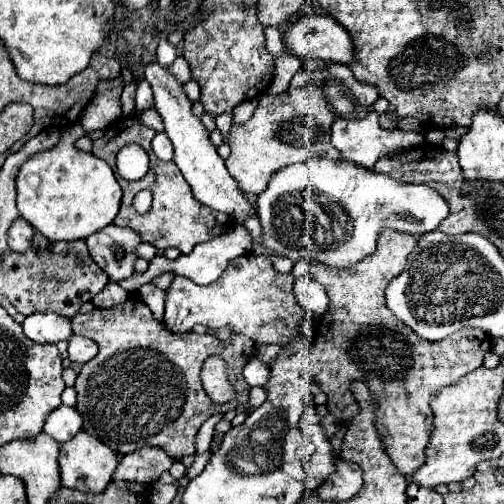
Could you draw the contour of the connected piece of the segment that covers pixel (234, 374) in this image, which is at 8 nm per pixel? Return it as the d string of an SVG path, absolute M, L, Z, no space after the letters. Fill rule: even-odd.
M130 297L126 303L110 307L110 309L94 309L88 315L76 315L72 319L72 331L76 335L90 337L98 343L100 351L98 355L82 365L82 371L76 379L76 391L78 391L78 403L76 409L84 417L82 429L94 437L98 437L102 443L106 443L110 449L114 449L120 455L134 453L142 447L160 447L164 449L172 459L180 459L186 455L194 455L194 437L200 429L200 425L214 413L214 411L228 411L234 409L238 403L246 405L248 397L248 385L244 389L244 377L242 369L248 363L248 359L256 353L256 345L250 337L234 335L226 341L220 341L216 335L196 335L196 333L172 333L162 323L158 323L152 317L152 311L140 297ZM208 357L220 357L228 365L230 381L234 381L234 389L240 397L234 401L218 407L212 403L212 399L204 393L200 371Z

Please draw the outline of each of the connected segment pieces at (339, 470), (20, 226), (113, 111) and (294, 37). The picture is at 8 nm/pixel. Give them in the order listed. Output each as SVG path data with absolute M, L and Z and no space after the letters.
M336 457L336 473L332 473L332 477L328 477L328 481L324 481L324 485L320 485L318 495L324 501L348 501L350 497L354 497L362 487L362 469L352 463L352 461L344 461L340 457Z
M18 217L8 229L8 247L12 251L24 253L32 243L32 235L34 235L34 227L22 217Z
M116 77L116 79L112 79L108 91L96 93L94 99L86 105L86 109L80 117L80 123L86 131L86 135L96 129L106 129L112 121L122 117L122 105L120 105L122 87L124 87L122 77Z
M310 13L298 19L296 23L288 25L288 29L282 33L284 47L288 53L298 55L298 57L308 57L308 59L324 59L332 63L350 63L354 57L354 45L348 35L348 31L330 15L318 15Z

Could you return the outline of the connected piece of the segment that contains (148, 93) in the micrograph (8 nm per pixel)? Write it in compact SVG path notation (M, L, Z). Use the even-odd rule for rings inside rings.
M140 81L138 91L136 91L136 109L144 111L144 109L150 109L150 107L154 107L152 105L152 87L146 81Z

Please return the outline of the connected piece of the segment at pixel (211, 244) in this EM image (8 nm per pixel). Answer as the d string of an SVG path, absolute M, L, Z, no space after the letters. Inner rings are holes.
M236 225L236 229L230 229L228 233L222 233L222 235L214 237L212 241L204 241L204 243L196 245L192 253L180 255L180 257L174 259L174 261L170 261L170 259L166 259L166 257L162 257L162 255L156 255L156 257L150 261L150 267L148 267L146 273L142 273L142 275L136 273L136 275L132 275L132 277L128 277L128 279L124 279L124 281L118 281L118 285L124 287L126 291L138 291L144 283L150 283L158 273L166 273L166 271L170 271L170 273L174 273L174 275L188 277L188 279L192 279L192 281L198 283L198 285L208 285L208 283L216 281L216 279L222 275L222 271L226 269L226 265L228 265L232 259L244 255L244 253L248 253L248 251L252 251L252 235L250 235L250 231L244 229L242 225Z

